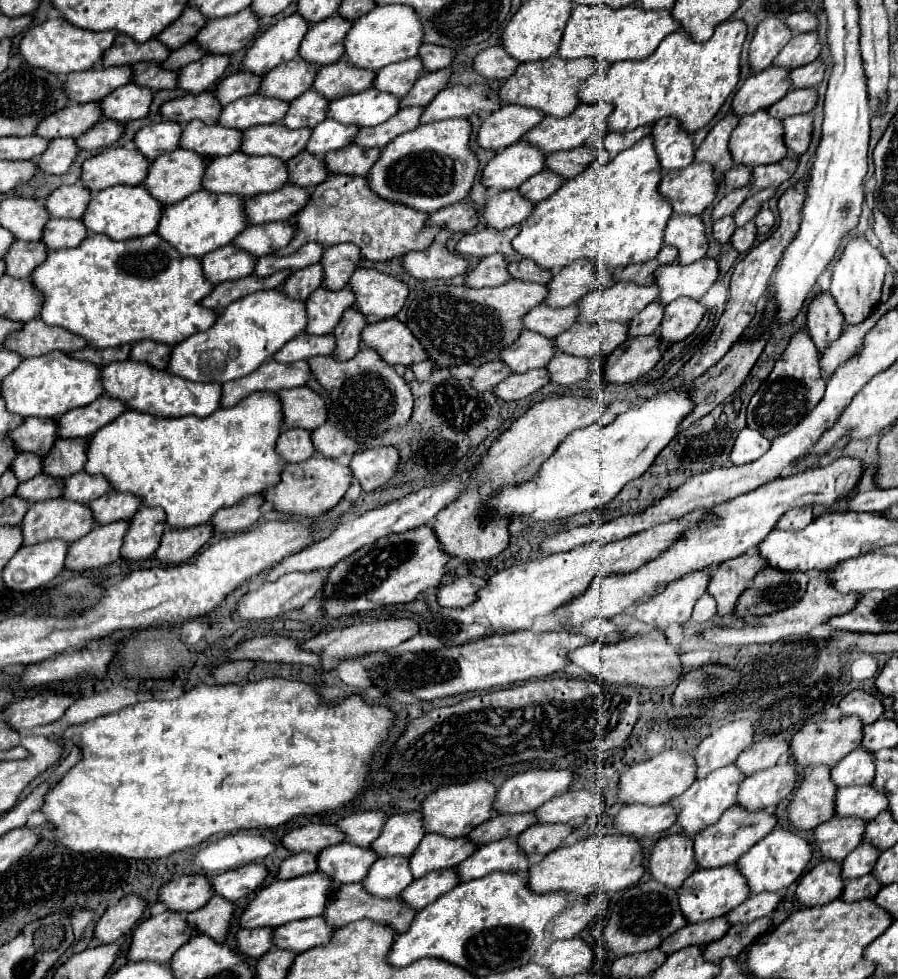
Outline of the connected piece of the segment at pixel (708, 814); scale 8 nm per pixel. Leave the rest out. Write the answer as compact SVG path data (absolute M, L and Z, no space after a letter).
M731 764L717 772L711 772L709 776L705 776L705 780L695 780L687 792L671 798L667 804L677 810L677 824L681 828L681 832L687 836L697 836L707 826L715 824L721 818L721 814L735 804L737 788L739 788L741 780L743 780L741 772Z

